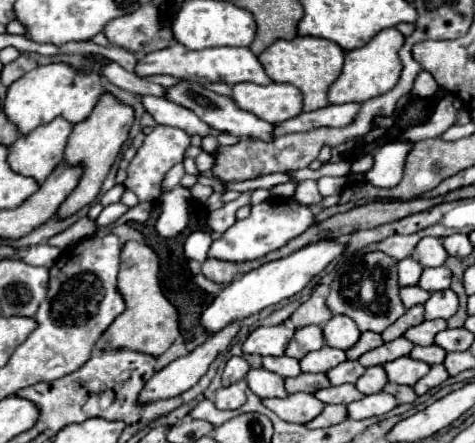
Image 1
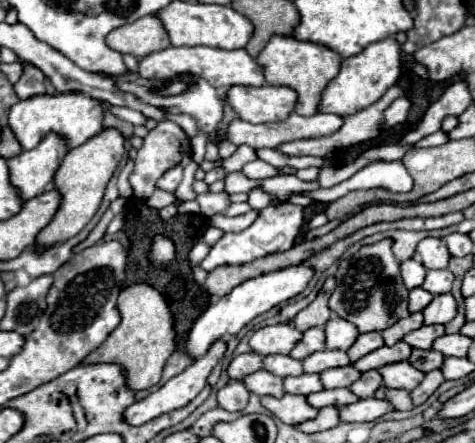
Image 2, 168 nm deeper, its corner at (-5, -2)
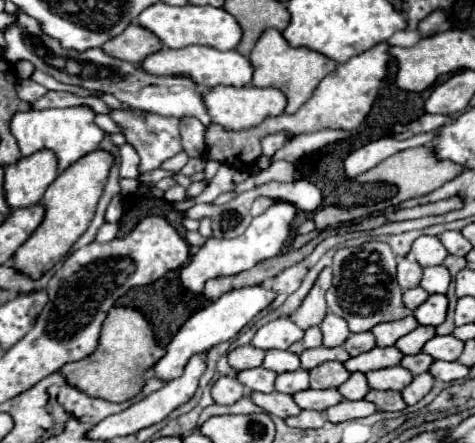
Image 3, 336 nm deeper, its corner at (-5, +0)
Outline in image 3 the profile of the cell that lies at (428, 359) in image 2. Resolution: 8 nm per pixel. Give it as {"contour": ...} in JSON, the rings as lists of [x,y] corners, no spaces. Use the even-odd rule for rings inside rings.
{"contour":[[[416,353],[416,355],[406,355],[406,357],[402,357],[402,361],[400,361],[400,365],[404,367],[404,369],[408,369],[412,375],[420,375],[420,373],[424,373],[430,365],[432,365],[432,357],[428,357],[426,353]]]}

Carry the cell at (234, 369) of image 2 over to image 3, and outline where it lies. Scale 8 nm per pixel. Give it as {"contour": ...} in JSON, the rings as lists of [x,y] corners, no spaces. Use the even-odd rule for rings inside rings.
{"contour":[[[242,345],[242,347],[236,347],[234,351],[228,353],[228,361],[236,371],[260,367],[262,359],[264,359],[264,351],[252,347],[252,345]]]}

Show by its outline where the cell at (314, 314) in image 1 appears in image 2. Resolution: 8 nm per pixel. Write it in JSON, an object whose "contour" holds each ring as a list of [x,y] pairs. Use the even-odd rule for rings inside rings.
{"contour":[[[328,277],[326,283],[324,283],[324,287],[322,287],[322,291],[318,293],[318,297],[316,297],[306,309],[302,309],[302,311],[294,317],[294,327],[296,327],[298,331],[304,333],[304,331],[308,331],[308,329],[312,329],[312,327],[322,327],[322,325],[326,325],[326,321],[328,321],[330,315],[332,315],[332,311],[328,309],[328,299],[330,299],[334,287],[336,287],[334,277]]]}

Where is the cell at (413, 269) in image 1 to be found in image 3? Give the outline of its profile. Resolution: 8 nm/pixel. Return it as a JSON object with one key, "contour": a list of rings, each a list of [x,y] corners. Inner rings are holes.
{"contour":[[[402,257],[398,259],[398,285],[402,289],[412,289],[420,285],[420,277],[422,277],[422,267],[416,265],[414,259]]]}

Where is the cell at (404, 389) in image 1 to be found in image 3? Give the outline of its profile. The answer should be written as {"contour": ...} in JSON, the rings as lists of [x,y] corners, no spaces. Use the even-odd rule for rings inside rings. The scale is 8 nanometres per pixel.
{"contour":[[[370,389],[364,399],[372,401],[380,411],[402,411],[402,409],[406,409],[406,403],[402,401],[398,391],[376,391],[376,389]]]}

